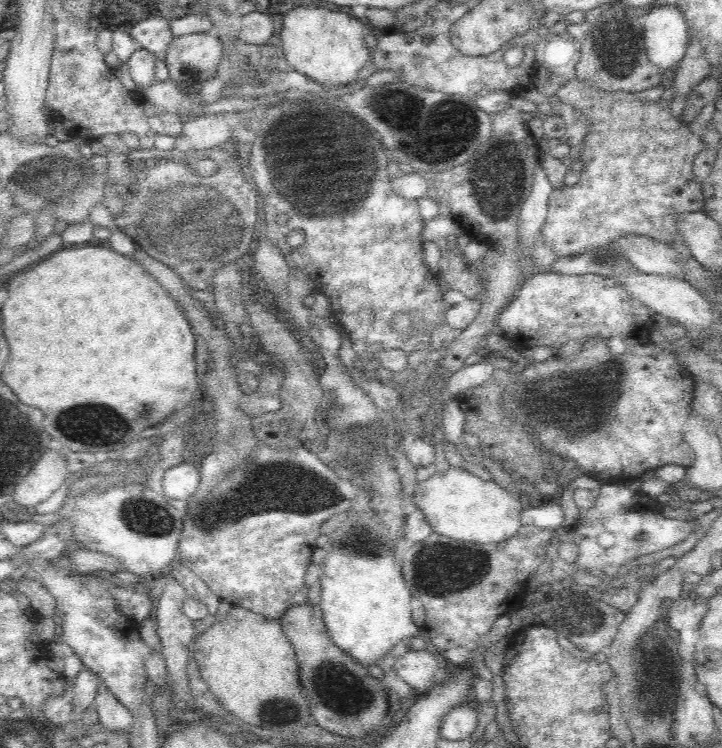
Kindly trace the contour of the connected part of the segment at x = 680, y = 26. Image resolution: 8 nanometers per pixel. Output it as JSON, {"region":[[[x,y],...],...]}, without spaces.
{"region":[[[676,4],[652,8],[644,28],[645,48],[650,61],[662,72],[678,66],[690,38],[684,13]]]}

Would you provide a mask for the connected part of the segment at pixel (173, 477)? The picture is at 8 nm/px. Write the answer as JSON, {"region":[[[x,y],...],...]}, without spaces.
{"region":[[[186,460],[169,468],[162,477],[161,486],[167,499],[190,502],[200,484],[200,471],[197,462]]]}

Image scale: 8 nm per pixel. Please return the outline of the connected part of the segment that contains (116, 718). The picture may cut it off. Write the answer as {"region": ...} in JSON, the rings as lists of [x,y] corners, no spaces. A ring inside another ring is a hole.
{"region":[[[102,682],[97,686],[95,710],[103,730],[124,729],[128,732],[133,723],[133,714],[114,696],[114,693]]]}

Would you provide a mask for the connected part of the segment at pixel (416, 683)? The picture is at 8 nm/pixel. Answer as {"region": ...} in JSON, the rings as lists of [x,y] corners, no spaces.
{"region":[[[412,649],[398,656],[390,670],[390,673],[402,678],[411,688],[414,688],[415,692],[422,694],[435,684],[435,676],[440,667],[436,658],[428,650]]]}

